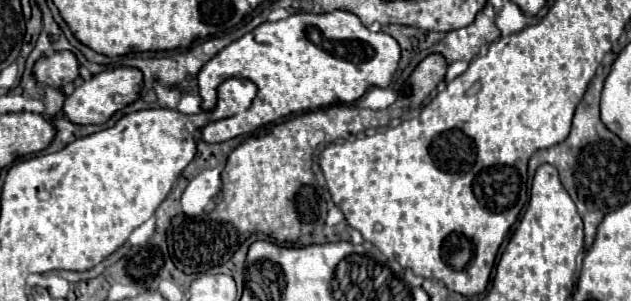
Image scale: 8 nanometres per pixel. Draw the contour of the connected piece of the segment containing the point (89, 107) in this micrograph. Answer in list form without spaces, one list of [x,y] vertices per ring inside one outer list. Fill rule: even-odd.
[[[117,67],[113,71],[103,71],[99,75],[93,75],[89,81],[81,83],[67,99],[63,105],[63,113],[67,115],[67,119],[71,123],[77,125],[101,125],[105,123],[117,109],[121,109],[121,105],[115,103],[115,95],[131,95],[133,91],[137,91],[143,83],[143,75],[139,69],[131,69],[131,67]]]

